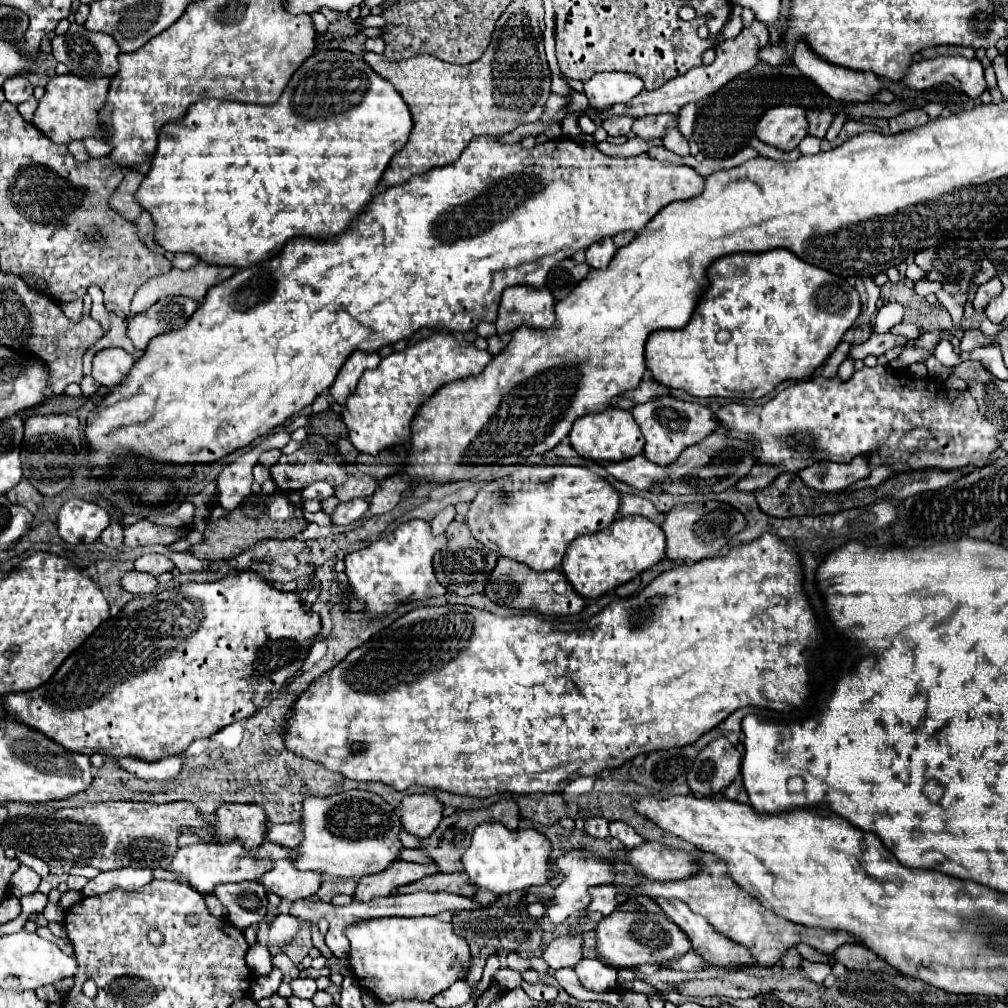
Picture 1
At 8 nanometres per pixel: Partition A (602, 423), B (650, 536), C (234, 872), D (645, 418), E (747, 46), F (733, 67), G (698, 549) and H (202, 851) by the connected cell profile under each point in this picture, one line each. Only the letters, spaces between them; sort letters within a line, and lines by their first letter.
A
B
C H
D
E F
G

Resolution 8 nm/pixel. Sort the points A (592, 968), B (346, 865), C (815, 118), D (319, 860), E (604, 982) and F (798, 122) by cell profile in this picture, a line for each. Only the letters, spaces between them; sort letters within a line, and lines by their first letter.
A E
B D
C
F

